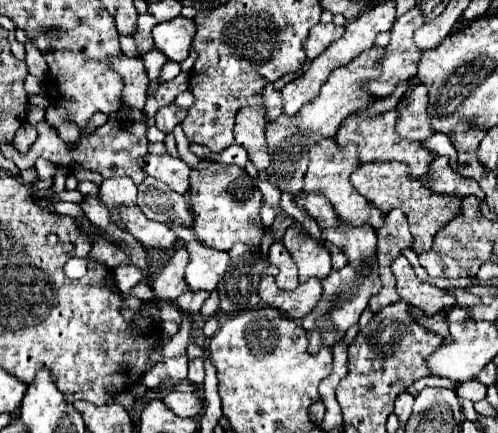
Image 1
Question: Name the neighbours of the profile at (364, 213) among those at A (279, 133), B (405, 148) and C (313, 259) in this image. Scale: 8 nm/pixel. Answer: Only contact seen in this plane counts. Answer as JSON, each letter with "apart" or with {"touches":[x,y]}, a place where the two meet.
{"A":{"touches":[308,160]},"B":{"touches":[346,146]},"C":"apart"}

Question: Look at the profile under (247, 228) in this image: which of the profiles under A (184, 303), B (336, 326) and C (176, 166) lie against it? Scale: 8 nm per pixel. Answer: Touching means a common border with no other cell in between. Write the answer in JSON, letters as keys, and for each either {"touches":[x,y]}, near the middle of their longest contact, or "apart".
{"A":"apart","B":"apart","C":{"touches":[189,183]}}

